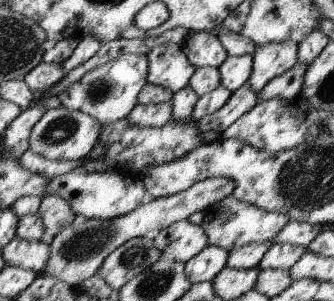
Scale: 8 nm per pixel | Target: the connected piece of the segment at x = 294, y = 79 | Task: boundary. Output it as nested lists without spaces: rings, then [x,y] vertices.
[[[296,62],[291,69],[281,73],[277,77],[271,78],[263,89],[257,93],[257,101],[269,101],[269,99],[288,99],[298,97],[301,91],[304,71],[306,66]]]

